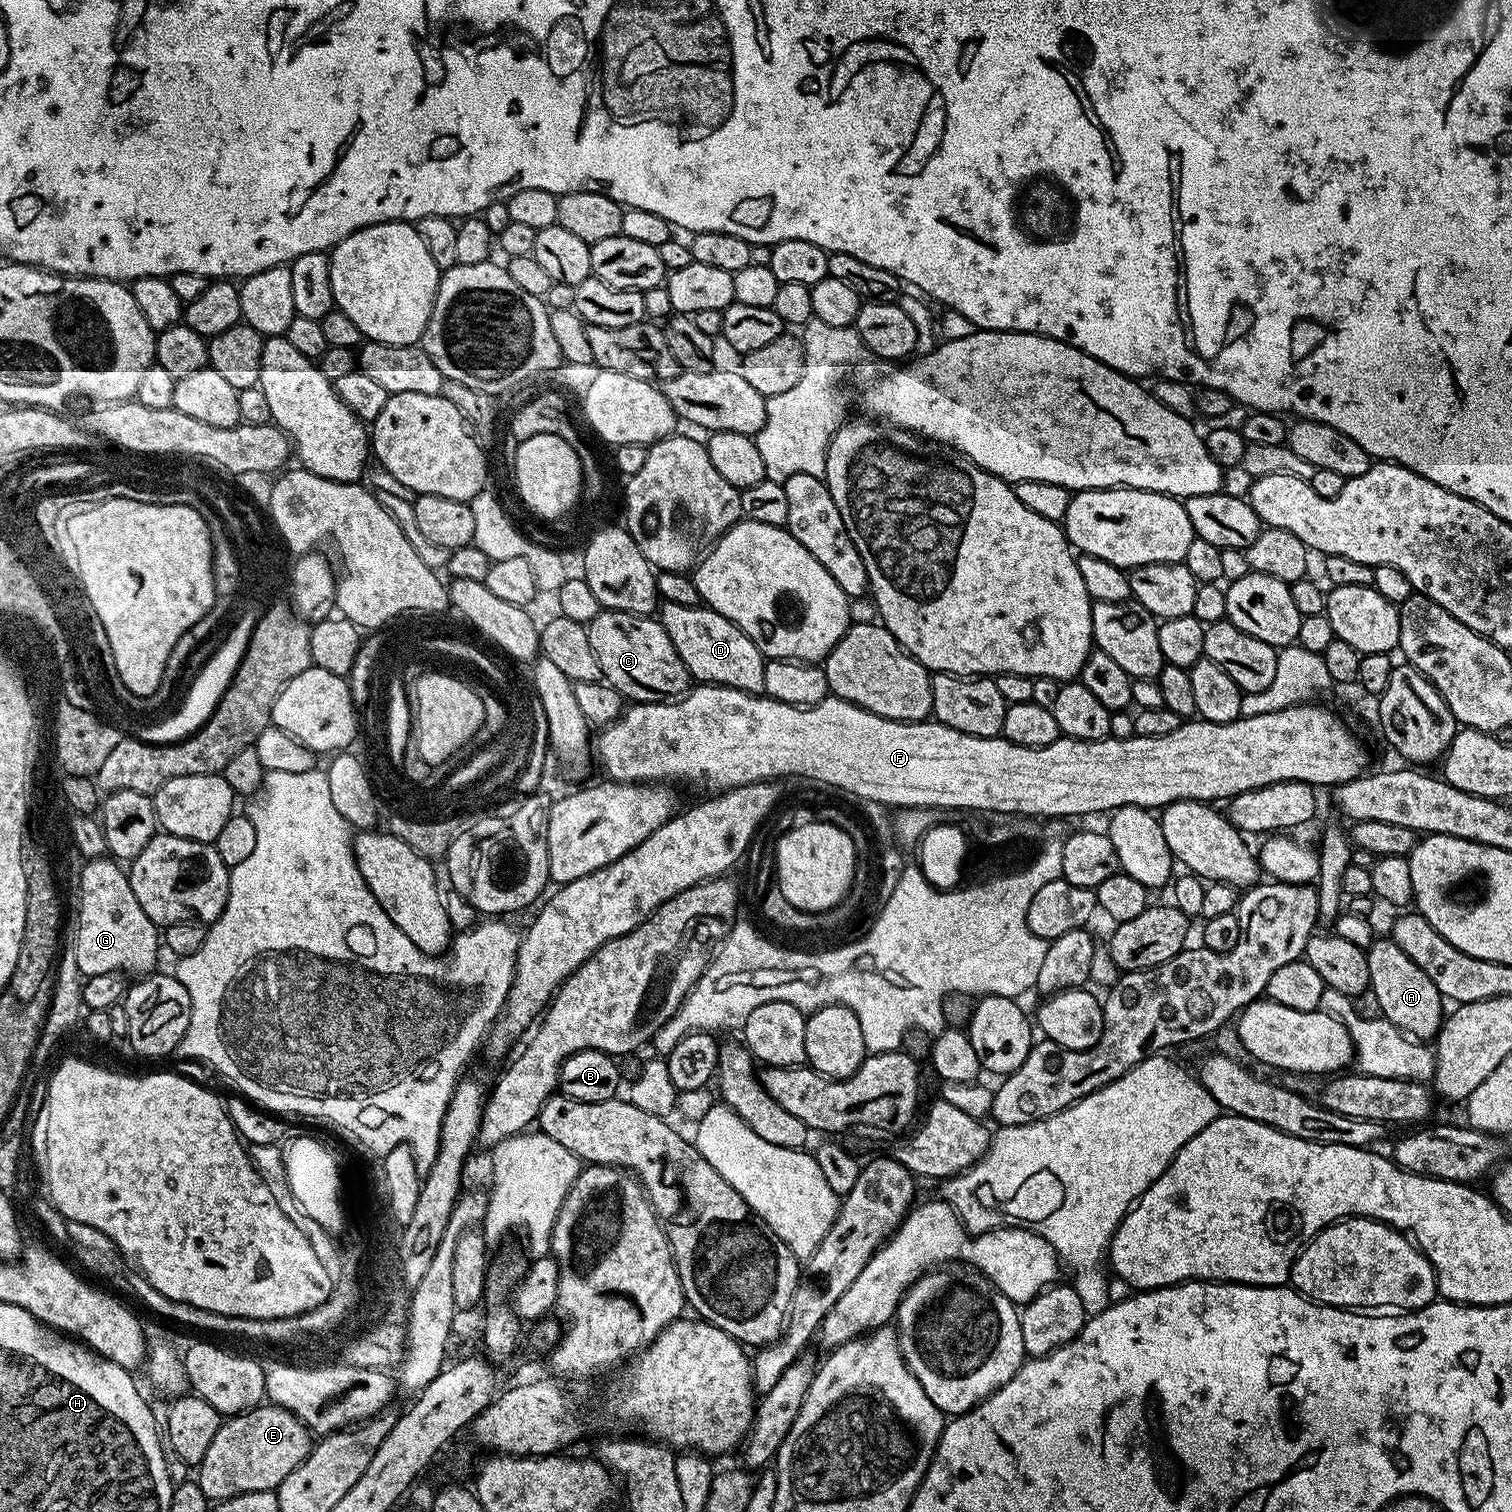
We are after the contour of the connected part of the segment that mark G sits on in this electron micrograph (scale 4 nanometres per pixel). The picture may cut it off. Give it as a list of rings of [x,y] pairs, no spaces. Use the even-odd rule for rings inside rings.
[[[112,858],[88,860],[78,875],[78,881],[80,881],[80,917],[76,920],[74,945],[77,950],[79,975],[87,978],[94,974],[110,974],[111,972],[151,973],[155,969],[152,967],[156,964],[156,955],[162,952],[162,936],[157,924],[146,914],[146,910],[138,906],[138,898],[134,898],[134,890],[128,881],[127,871]]]

